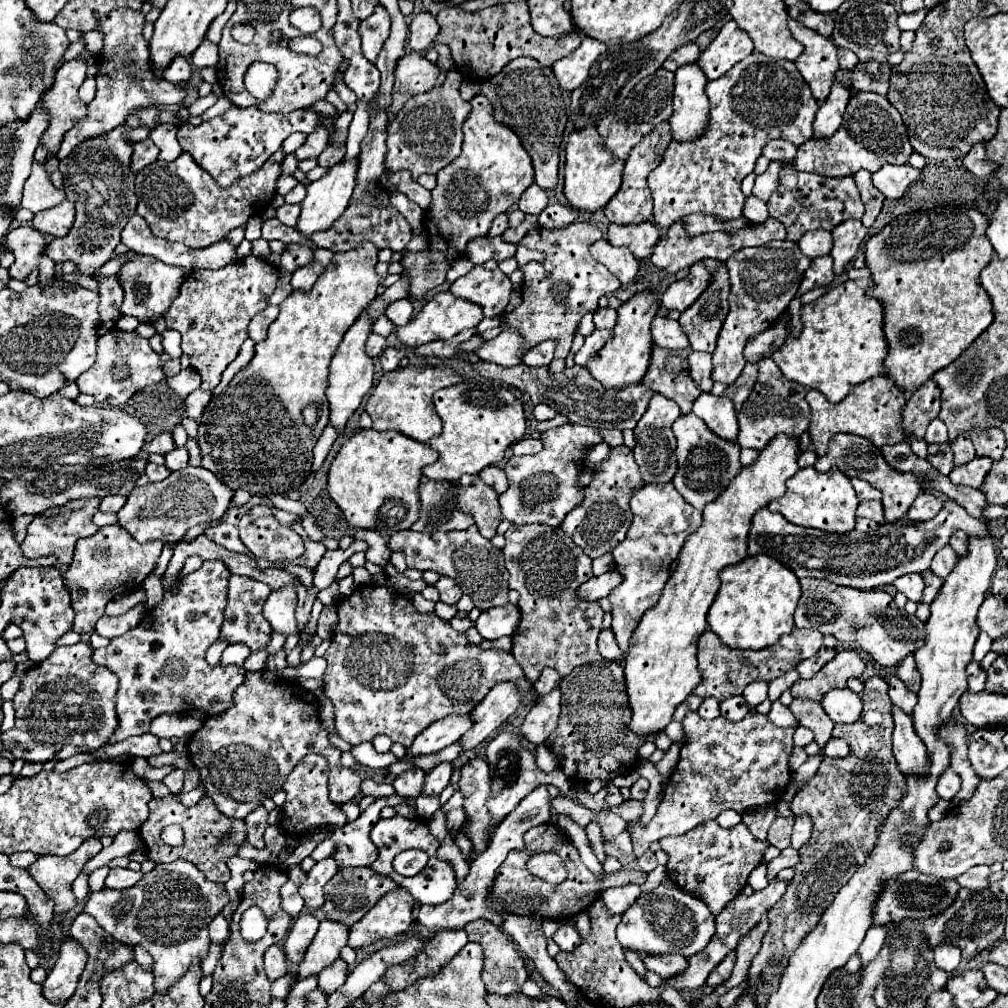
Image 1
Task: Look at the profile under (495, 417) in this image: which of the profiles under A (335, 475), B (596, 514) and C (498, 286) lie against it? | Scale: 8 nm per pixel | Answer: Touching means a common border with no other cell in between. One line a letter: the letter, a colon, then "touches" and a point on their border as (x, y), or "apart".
A: touches (434, 461)
B: apart
C: apart

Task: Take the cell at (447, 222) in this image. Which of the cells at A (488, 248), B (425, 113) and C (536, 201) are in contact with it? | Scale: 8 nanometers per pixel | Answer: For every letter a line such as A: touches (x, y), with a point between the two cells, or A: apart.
A: touches (471, 241)
B: touches (462, 141)
C: touches (524, 191)

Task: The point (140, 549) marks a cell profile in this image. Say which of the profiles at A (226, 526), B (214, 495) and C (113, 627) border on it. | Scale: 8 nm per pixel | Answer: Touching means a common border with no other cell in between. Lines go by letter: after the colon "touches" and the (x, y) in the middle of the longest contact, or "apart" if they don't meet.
A: apart
B: touches (136, 539)
C: touches (98, 620)

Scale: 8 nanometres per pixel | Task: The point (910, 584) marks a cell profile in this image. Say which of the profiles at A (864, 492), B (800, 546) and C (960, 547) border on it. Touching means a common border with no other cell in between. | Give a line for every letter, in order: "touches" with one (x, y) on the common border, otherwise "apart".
A: apart
B: touches (906, 574)
C: apart

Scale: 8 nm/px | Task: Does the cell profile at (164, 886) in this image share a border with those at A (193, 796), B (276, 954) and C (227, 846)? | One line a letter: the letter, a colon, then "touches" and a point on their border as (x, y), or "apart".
A: apart
B: apart
C: touches (194, 866)

